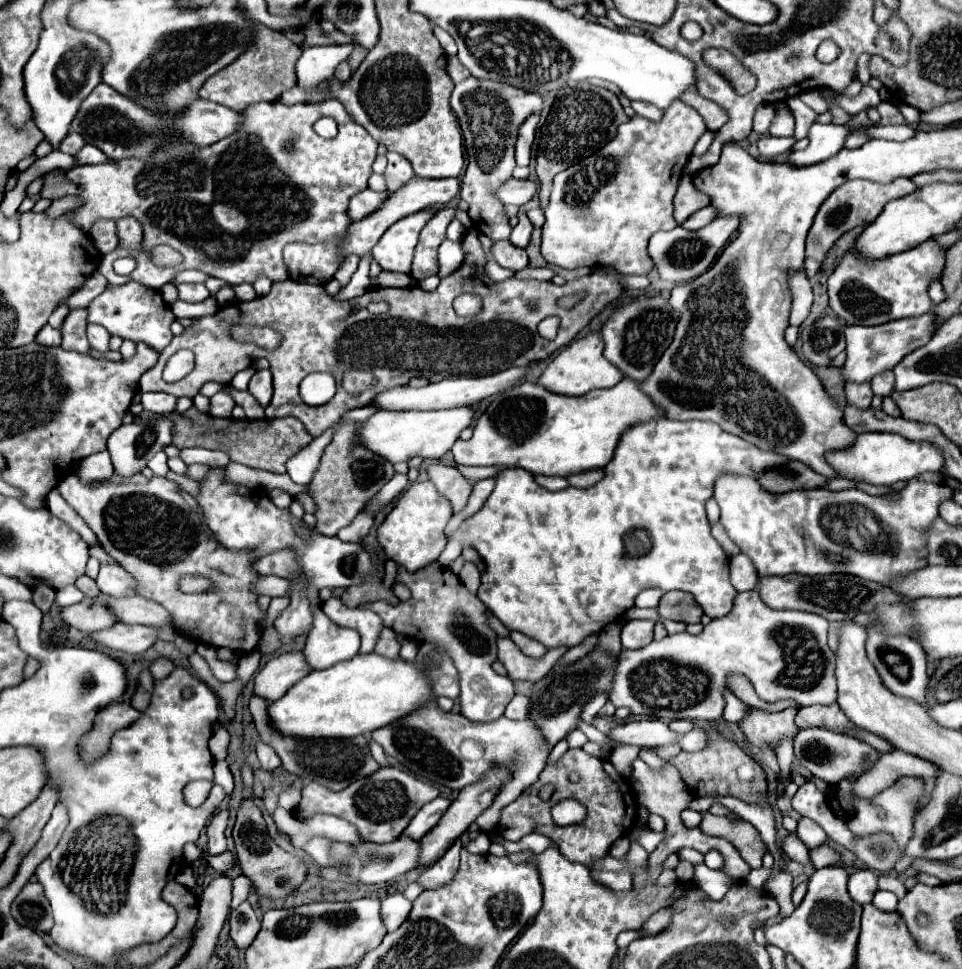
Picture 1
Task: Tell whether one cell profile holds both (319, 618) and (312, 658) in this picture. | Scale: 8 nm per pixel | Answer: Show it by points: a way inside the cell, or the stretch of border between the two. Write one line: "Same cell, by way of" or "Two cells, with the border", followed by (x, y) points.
Same cell, by way of (317, 633)

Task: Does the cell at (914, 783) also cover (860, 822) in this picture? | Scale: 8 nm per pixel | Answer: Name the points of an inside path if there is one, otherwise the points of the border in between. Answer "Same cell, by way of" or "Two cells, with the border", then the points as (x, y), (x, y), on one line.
Same cell, by way of (884, 823)

